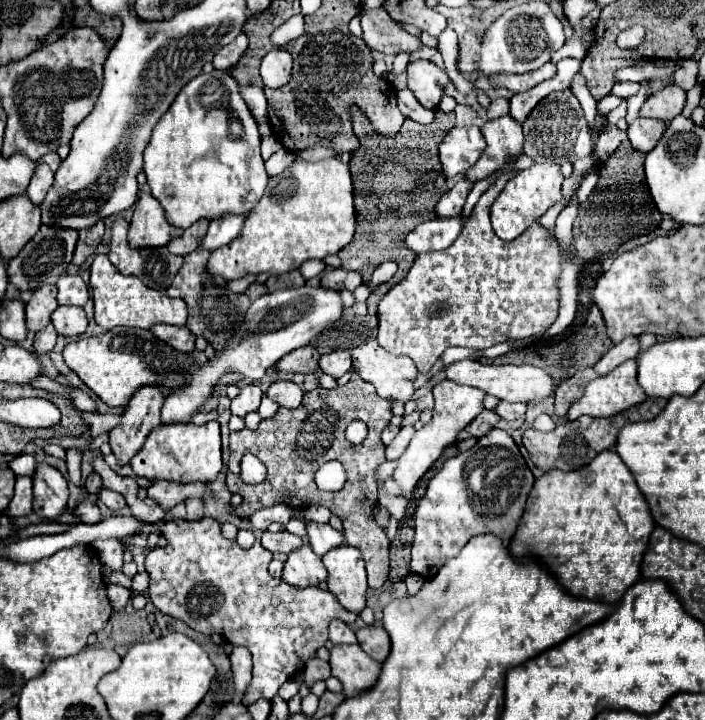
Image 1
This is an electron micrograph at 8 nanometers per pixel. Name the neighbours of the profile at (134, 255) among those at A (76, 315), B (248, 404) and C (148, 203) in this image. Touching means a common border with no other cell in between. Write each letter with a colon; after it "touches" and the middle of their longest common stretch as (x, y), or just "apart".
A: apart
B: apart
C: touches (137, 245)

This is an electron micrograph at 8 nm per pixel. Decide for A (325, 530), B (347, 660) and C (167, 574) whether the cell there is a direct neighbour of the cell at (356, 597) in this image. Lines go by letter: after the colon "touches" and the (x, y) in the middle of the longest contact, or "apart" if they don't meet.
A: touches (333, 547)
B: apart
C: touches (341, 603)

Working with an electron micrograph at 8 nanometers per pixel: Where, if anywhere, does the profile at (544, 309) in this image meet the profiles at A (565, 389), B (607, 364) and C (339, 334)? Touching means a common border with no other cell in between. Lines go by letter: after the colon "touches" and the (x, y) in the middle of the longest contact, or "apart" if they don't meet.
A: apart
B: apart
C: touches (391, 352)

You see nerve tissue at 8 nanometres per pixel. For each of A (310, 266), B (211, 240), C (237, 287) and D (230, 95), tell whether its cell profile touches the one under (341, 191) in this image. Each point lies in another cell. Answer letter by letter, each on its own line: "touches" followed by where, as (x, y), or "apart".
A: touches (310, 258)
B: touches (234, 238)
C: touches (242, 277)
D: touches (260, 198)

